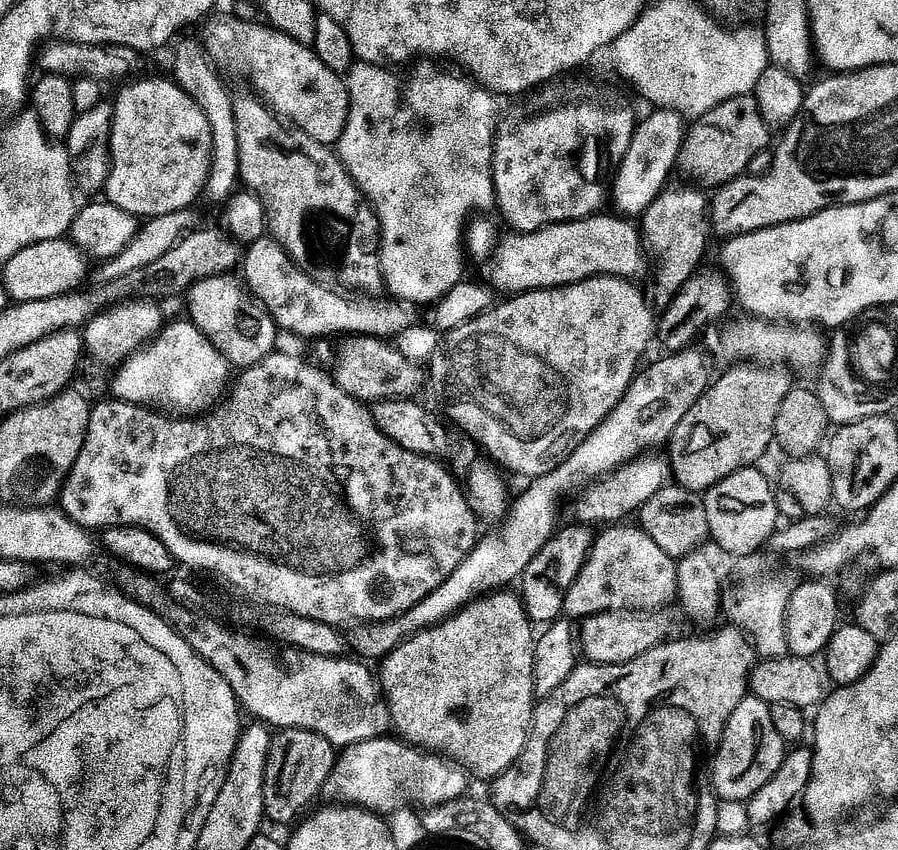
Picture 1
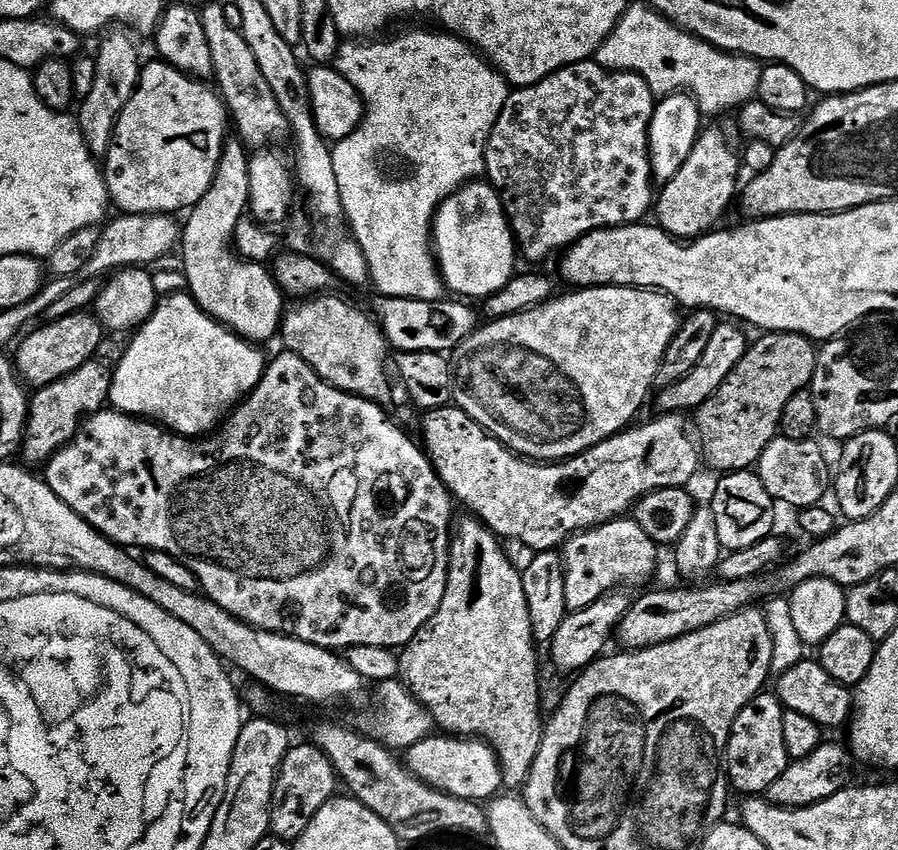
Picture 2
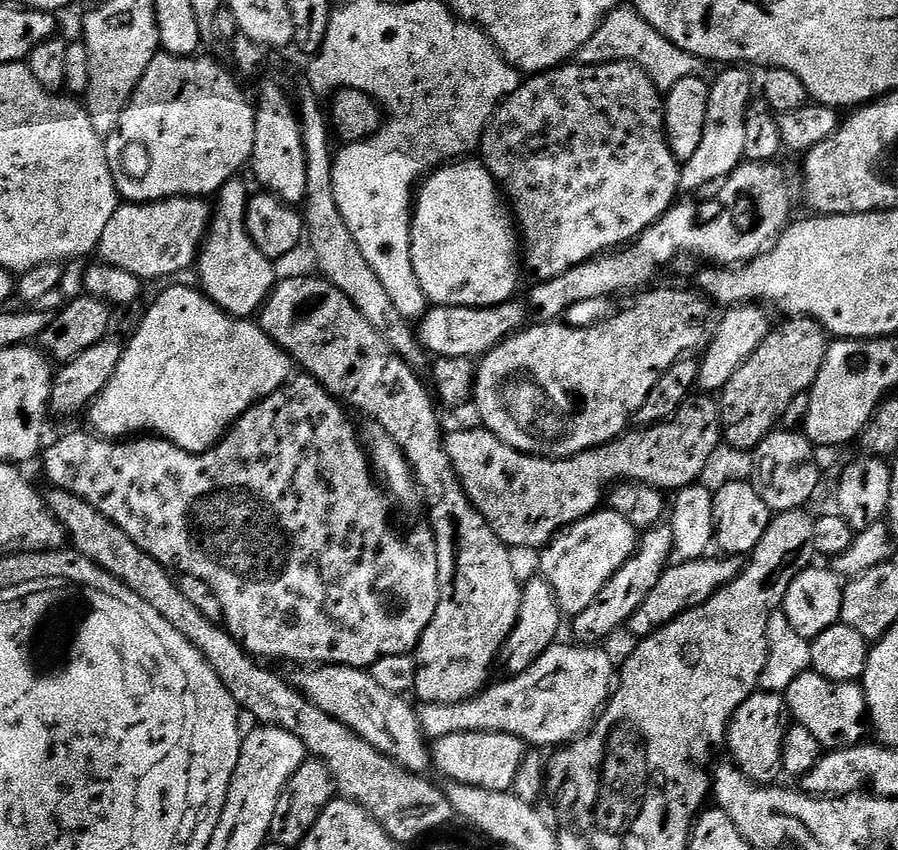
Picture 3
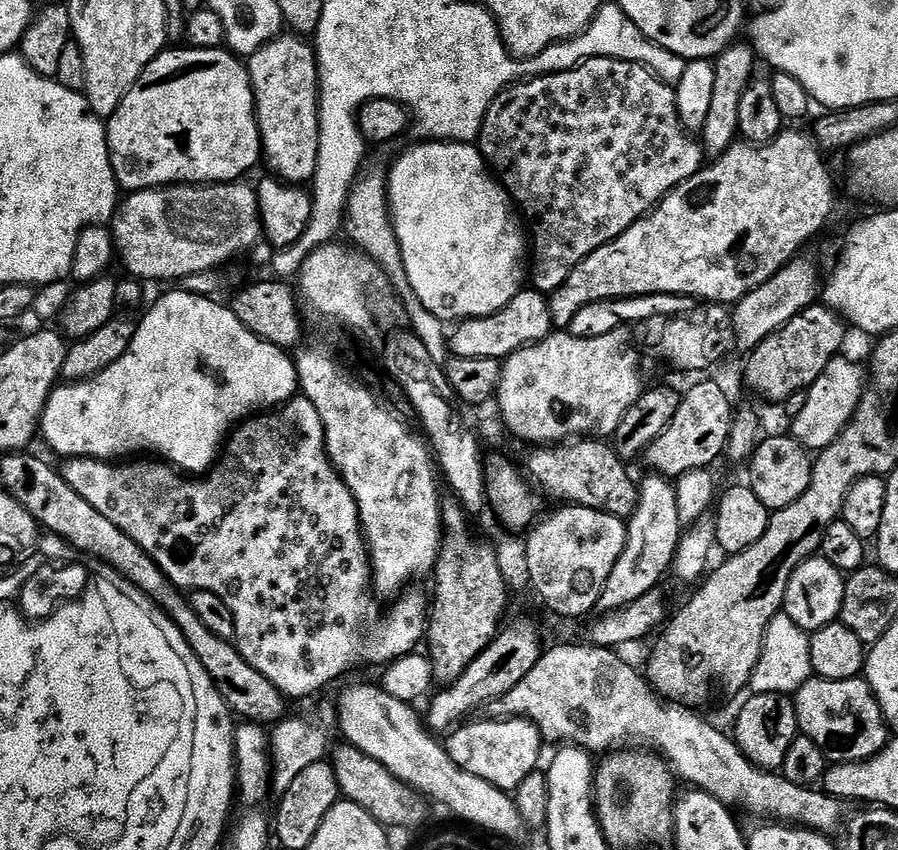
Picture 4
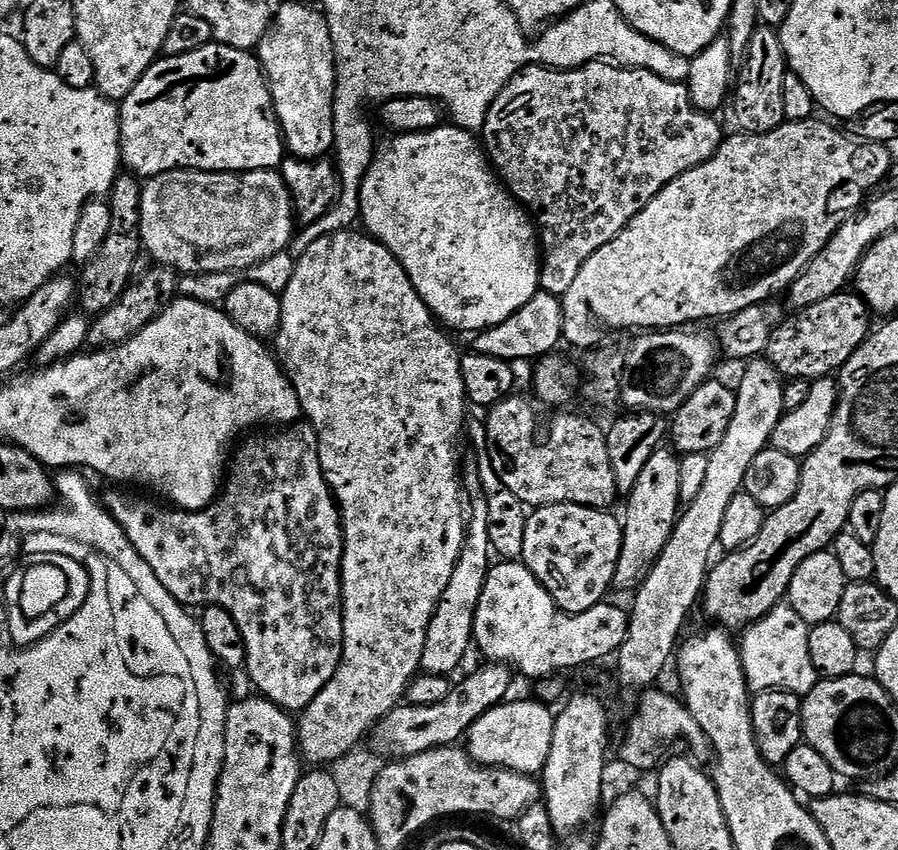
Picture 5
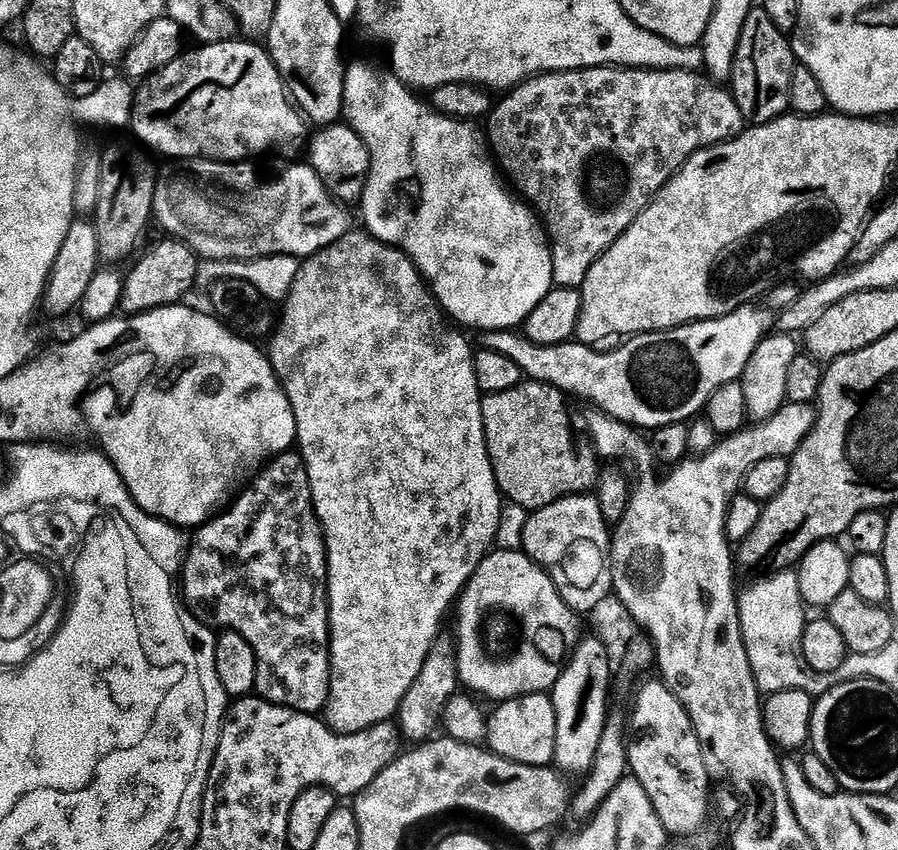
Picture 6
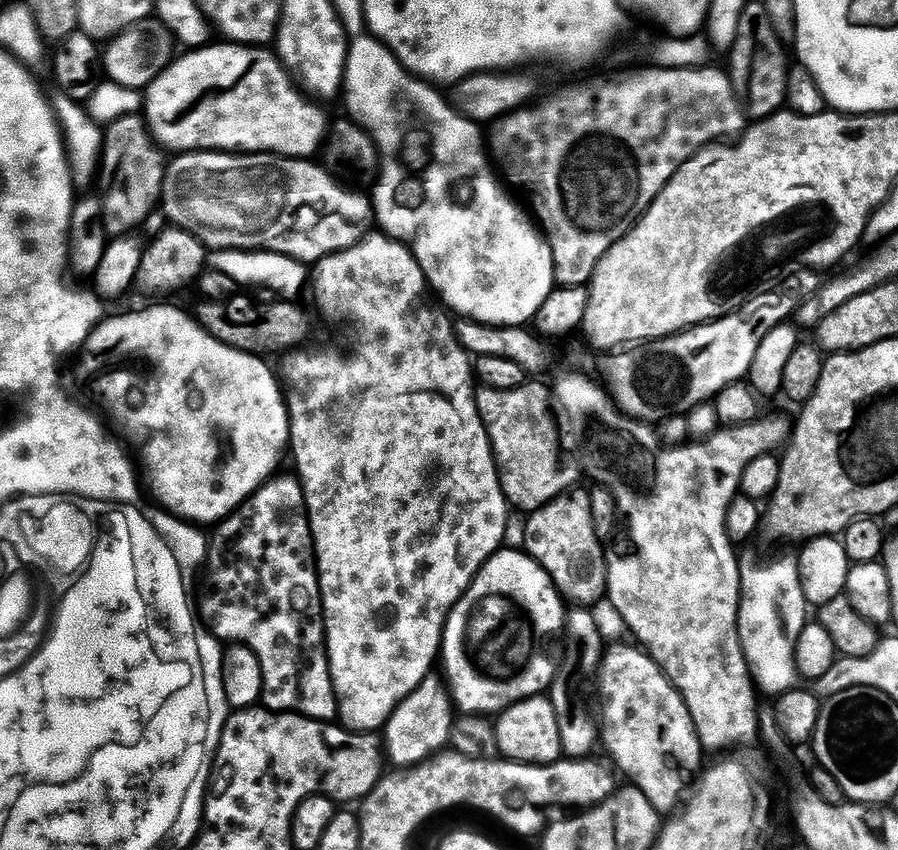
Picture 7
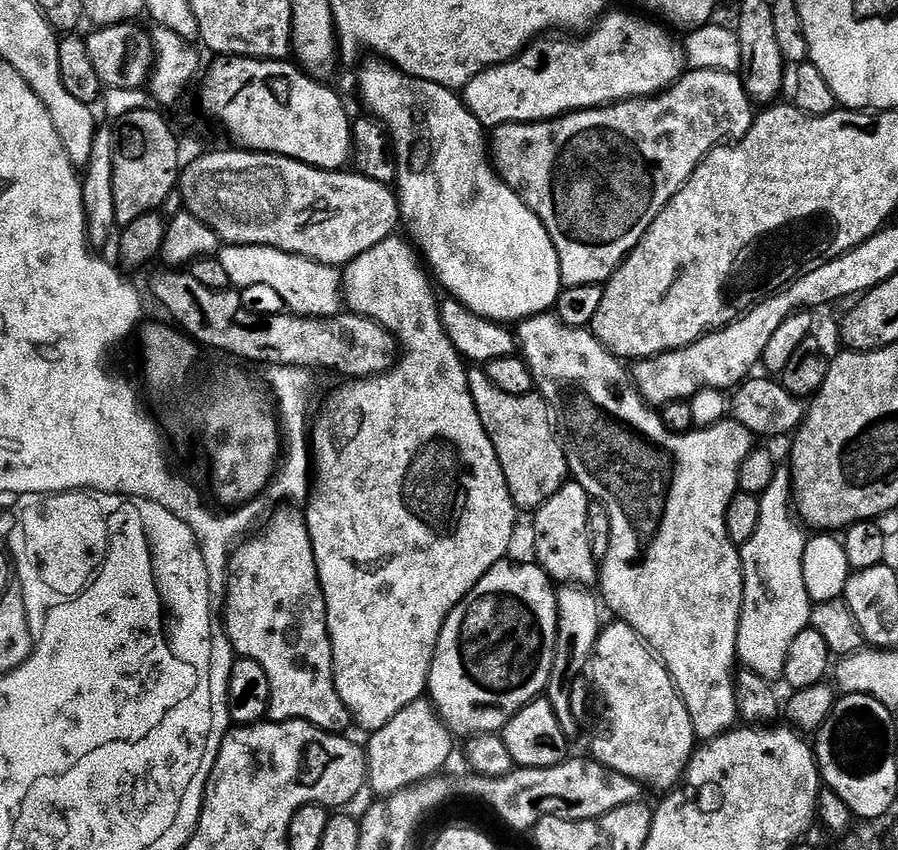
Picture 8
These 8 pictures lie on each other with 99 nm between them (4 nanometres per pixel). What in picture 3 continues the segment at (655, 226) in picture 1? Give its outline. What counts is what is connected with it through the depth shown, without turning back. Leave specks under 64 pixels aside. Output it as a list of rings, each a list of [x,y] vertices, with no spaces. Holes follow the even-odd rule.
[[[728,66],[721,72],[724,73],[711,83],[708,90],[702,142],[698,142],[698,150],[694,150],[694,155],[683,161],[680,170],[680,190],[684,194],[696,194],[699,188],[711,189],[719,185],[739,164],[745,163],[746,118],[753,103],[752,76],[748,73],[751,71],[744,66]]]

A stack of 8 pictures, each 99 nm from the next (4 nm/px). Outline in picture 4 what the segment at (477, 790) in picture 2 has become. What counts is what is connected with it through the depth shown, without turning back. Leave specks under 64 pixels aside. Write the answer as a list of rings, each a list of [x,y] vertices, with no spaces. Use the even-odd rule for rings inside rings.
[[[483,718],[477,724],[464,722],[455,730],[447,733],[446,747],[450,758],[466,774],[474,774],[474,778],[482,778],[502,791],[515,793],[531,772],[537,771],[540,760],[540,744],[542,737],[538,726],[523,718]]]

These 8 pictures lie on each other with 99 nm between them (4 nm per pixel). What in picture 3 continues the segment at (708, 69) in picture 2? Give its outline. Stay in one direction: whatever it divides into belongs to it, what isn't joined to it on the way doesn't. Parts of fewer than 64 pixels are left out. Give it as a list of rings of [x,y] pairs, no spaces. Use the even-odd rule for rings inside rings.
[[[631,6],[618,7],[604,18],[594,38],[590,38],[578,53],[578,60],[581,64],[637,64],[661,90],[672,88],[682,82],[682,78],[699,73],[702,68],[702,62],[696,56],[658,34],[658,30],[654,30],[654,26],[650,26],[650,22],[642,19]]]

